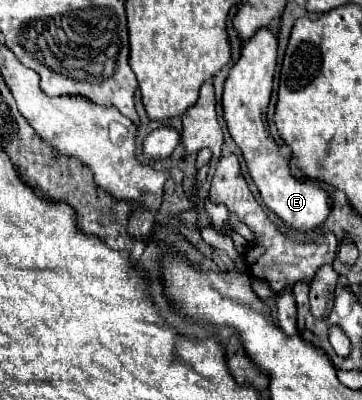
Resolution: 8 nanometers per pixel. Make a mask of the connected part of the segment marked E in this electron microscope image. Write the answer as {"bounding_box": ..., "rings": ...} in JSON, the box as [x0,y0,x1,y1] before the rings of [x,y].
{"bounding_box":[222,28,330,234],"rings":[[[262,28],[258,36],[252,36],[244,46],[240,60],[232,66],[222,94],[222,116],[228,126],[228,132],[236,146],[242,150],[244,162],[248,166],[248,174],[252,182],[256,184],[264,204],[294,232],[306,234],[322,226],[330,214],[328,194],[312,184],[312,182],[300,182],[290,174],[288,160],[278,156],[276,144],[268,134],[266,124],[266,108],[272,94],[272,80],[274,80],[274,68],[276,68],[276,32],[272,28]]]}

